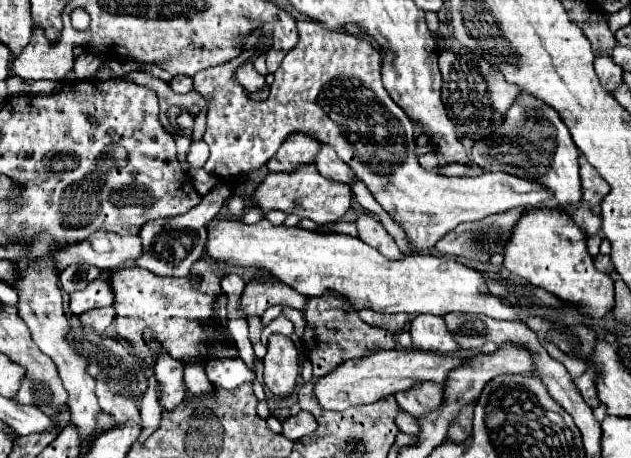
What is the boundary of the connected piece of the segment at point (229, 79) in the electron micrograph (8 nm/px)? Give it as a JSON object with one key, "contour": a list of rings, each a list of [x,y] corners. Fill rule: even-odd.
{"contour":[[[297,21],[299,43],[283,57],[279,69],[275,71],[275,81],[271,83],[269,97],[265,101],[253,101],[247,91],[233,79],[233,71],[253,54],[253,49],[261,42],[260,33],[257,42],[239,57],[209,67],[193,75],[193,89],[201,93],[209,103],[207,115],[207,131],[203,135],[205,143],[211,149],[211,155],[203,169],[215,177],[237,177],[245,179],[245,173],[251,169],[259,169],[267,163],[275,153],[279,143],[293,131],[303,131],[317,141],[329,143],[337,155],[353,169],[355,177],[361,179],[375,201],[391,215],[391,219],[405,231],[409,249],[413,253],[429,253],[435,243],[455,229],[459,223],[477,221],[487,215],[503,213],[515,207],[533,207],[549,199],[549,191],[539,183],[529,183],[527,179],[519,179],[501,171],[487,171],[479,177],[441,177],[433,171],[427,171],[419,165],[419,155],[415,153],[415,133],[413,123],[405,115],[405,111],[389,97],[381,83],[381,51],[367,37],[353,37],[339,31],[323,29],[315,21]]]}

